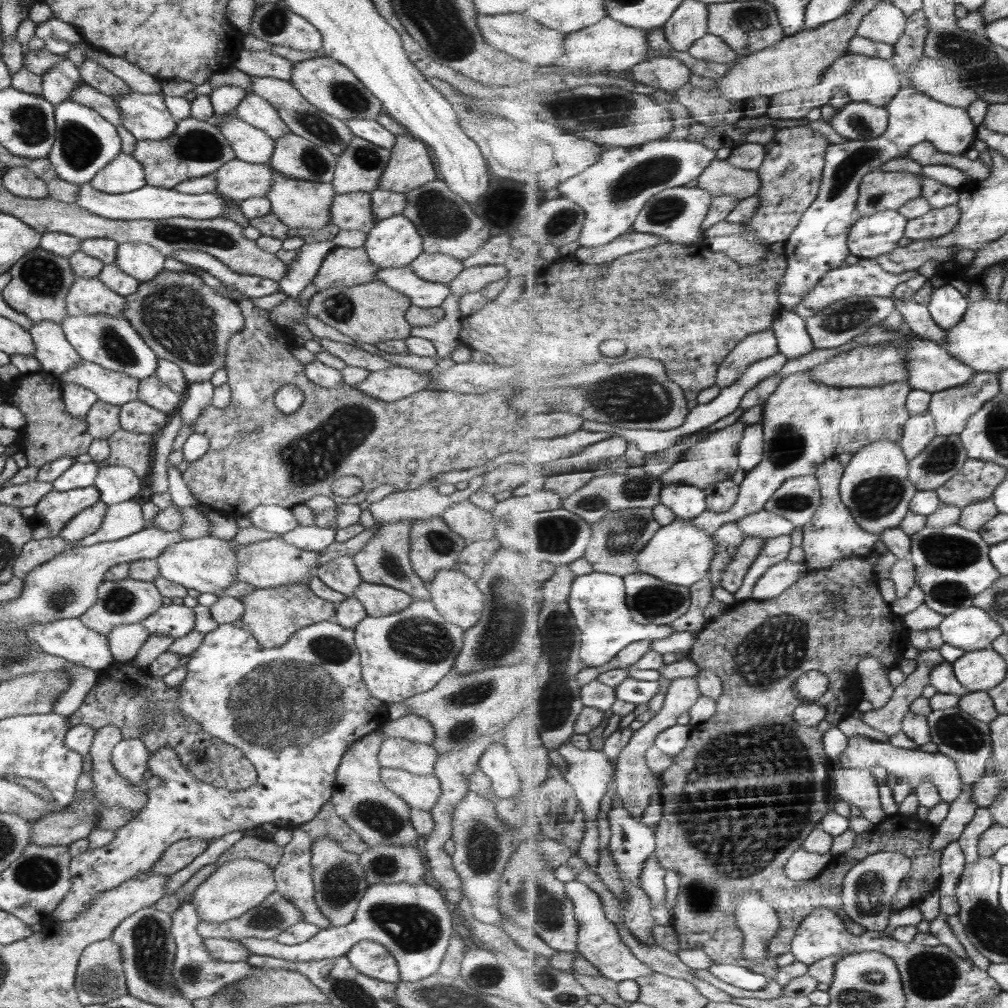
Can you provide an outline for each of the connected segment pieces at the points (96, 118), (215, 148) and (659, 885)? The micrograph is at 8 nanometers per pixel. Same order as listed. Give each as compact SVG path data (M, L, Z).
M64 101L55 105L55 139L47 159L56 174L66 182L82 185L90 182L121 151L121 138L108 120L88 106Z
M189 117L180 120L175 127L176 130L168 138L136 141L136 147L131 155L143 166L146 185L174 189L176 184L184 180L208 176L224 165L224 162L236 157L230 142L210 123Z
M658 854L652 855L644 866L641 875L643 890L652 897L655 908L665 908L668 902L668 890L666 885L668 870L660 863Z

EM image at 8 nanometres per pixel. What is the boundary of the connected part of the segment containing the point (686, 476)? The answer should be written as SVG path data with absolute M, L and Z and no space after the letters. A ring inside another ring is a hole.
M738 421L724 430L711 433L708 438L698 441L694 446L688 448L686 457L682 458L679 464L676 464L661 477L663 486L672 486L672 484L688 486L690 484L706 489L712 484L732 479L741 468L739 447L750 426L751 424Z

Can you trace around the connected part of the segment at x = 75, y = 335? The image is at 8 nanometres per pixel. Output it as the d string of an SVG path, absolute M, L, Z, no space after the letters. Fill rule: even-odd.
M122 313L118 315L82 315L64 317L61 328L66 340L83 359L105 370L130 375L138 380L155 375L158 358L136 333Z

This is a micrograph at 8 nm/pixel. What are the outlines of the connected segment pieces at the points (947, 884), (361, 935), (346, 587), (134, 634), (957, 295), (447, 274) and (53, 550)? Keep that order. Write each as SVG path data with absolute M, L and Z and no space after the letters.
M958 841L950 843L950 846L942 852L944 852L942 862L944 884L940 884L940 890L942 896L954 896L967 866L966 855Z
M401 883L401 884L374 884L373 886L368 886L364 892L364 896L360 898L360 902L358 904L358 908L356 910L356 914L354 915L354 918L352 919L352 922L349 922L348 924L345 924L344 926L335 927L331 931L328 931L327 933L324 932L324 930L320 929L320 932L317 932L317 934L310 938L306 943L301 944L294 944L294 945L284 945L280 942L277 942L274 939L260 939L260 938L248 938L243 939L241 944L244 944L248 951L252 954L260 955L260 956L273 956L274 958L284 959L284 960L290 960L290 961L310 961L310 960L322 960L327 958L338 958L341 956L346 955L358 942L361 942L362 940L370 940L371 942L376 942L378 944L382 944L396 959L396 962L399 966L399 973L400 973L400 981L408 981L408 982L416 982L420 981L423 978L433 976L434 974L437 974L438 967L440 967L440 963L442 962L442 959L444 958L444 955L446 955L446 952L449 948L450 938L452 937L453 930L456 929L454 926L452 926L452 918L450 918L450 908L448 908L449 903L444 902L444 898L442 898L442 890L438 890L436 888L432 888L432 886L429 886L426 883L421 884L407 884L407 883Z
M339 556L326 564L315 568L314 574L336 592L341 592L347 597L354 597L356 588L363 581L353 556Z
M142 623L120 624L112 628L108 634L108 646L113 653L115 662L130 662L138 653L138 649L150 636Z
M950 284L938 287L929 304L937 324L946 331L961 324L970 307L970 299Z
M422 251L410 264L422 280L449 284L464 268L462 261L444 253Z
M60 536L40 540L30 539L22 546L22 552L20 552L20 556L17 556L16 562L14 562L14 576L26 579L28 572L33 568L48 562L48 560L56 557L57 554L68 551L68 549L72 548Z

